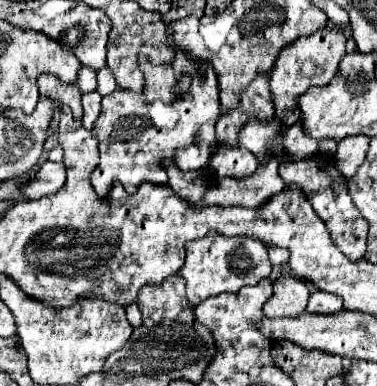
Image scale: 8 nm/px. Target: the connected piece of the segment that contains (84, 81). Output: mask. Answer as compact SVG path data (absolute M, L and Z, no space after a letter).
M81 67L81 73L77 73L77 81L75 85L79 87L81 93L89 93L89 91L95 91L97 89L97 81L95 81L95 69L89 69L89 67Z

